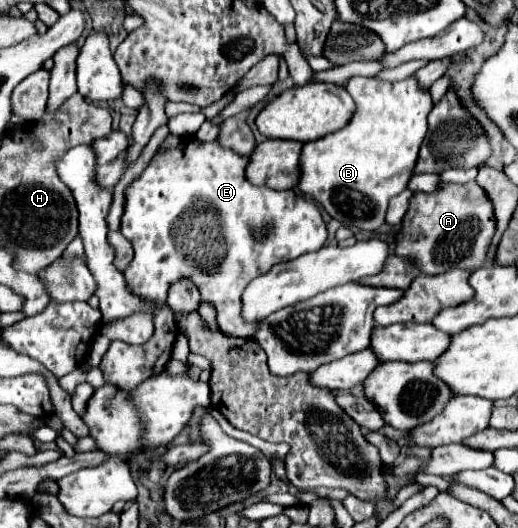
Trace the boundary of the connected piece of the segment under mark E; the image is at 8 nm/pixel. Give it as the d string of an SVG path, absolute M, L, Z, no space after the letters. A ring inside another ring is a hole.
M193 138L185 140L177 146L167 150L165 154L153 156L151 164L145 172L127 188L125 192L125 214L121 218L121 234L133 244L133 260L123 272L127 276L127 290L131 290L139 300L143 300L149 308L141 310L139 314L131 314L131 318L119 318L119 322L111 322L111 326L101 326L99 334L95 336L85 364L89 368L99 366L103 354L107 352L113 340L129 342L129 344L143 344L153 336L153 310L161 310L166 304L167 288L171 282L179 278L191 278L201 298L209 300L217 308L217 320L221 330L227 336L241 336L251 338L257 332L255 324L247 324L241 318L241 292L243 288L255 278L271 270L273 264L289 262L301 254L319 250L327 238L325 224L321 220L319 208L305 200L303 194L295 190L271 190L265 186L253 186L245 180L243 170L247 166L247 156L239 156L229 148L219 146L217 142L195 142ZM249 228L265 228L269 230L263 242L255 242L251 238Z

